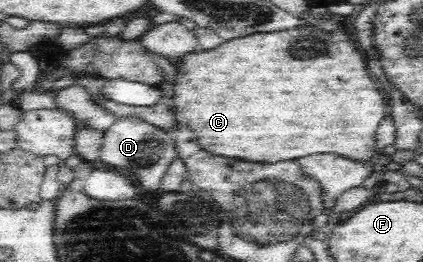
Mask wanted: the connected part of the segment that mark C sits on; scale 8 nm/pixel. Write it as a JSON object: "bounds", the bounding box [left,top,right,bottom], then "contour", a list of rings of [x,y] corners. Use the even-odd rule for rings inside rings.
{"bounds":[170,24,391,165],"contour":[[[308,24],[290,30],[249,34],[219,44],[214,50],[183,56],[177,67],[174,100],[170,102],[176,108],[177,122],[188,124],[198,144],[216,156],[272,164],[274,160],[297,160],[330,152],[348,158],[353,165],[366,161],[387,165],[391,161],[390,156],[376,150],[374,136],[380,120],[386,118],[388,106],[370,80],[362,54],[343,30],[326,32]]]}

